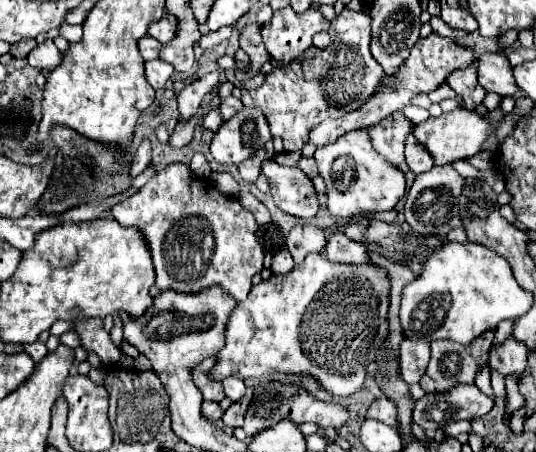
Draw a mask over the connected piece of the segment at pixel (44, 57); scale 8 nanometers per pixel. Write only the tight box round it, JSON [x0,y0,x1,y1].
[28,39,62,71]

